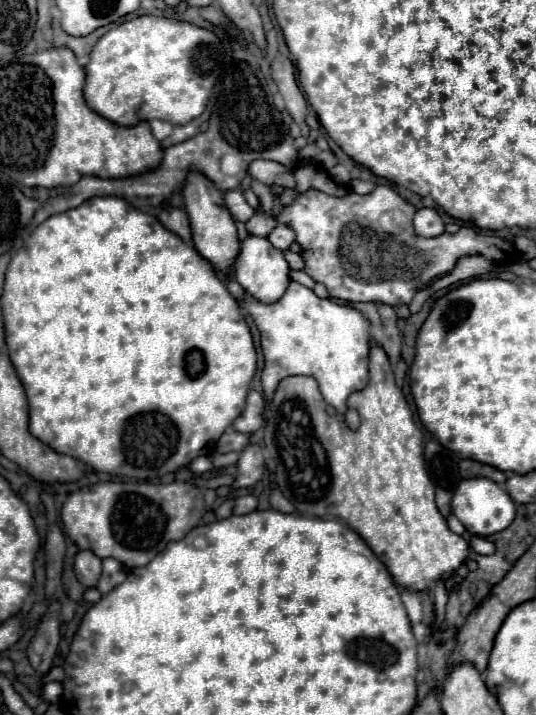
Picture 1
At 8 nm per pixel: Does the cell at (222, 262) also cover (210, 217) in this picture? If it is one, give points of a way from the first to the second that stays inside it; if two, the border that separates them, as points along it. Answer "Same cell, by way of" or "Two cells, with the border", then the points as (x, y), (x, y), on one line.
Same cell, by way of (208, 240)

